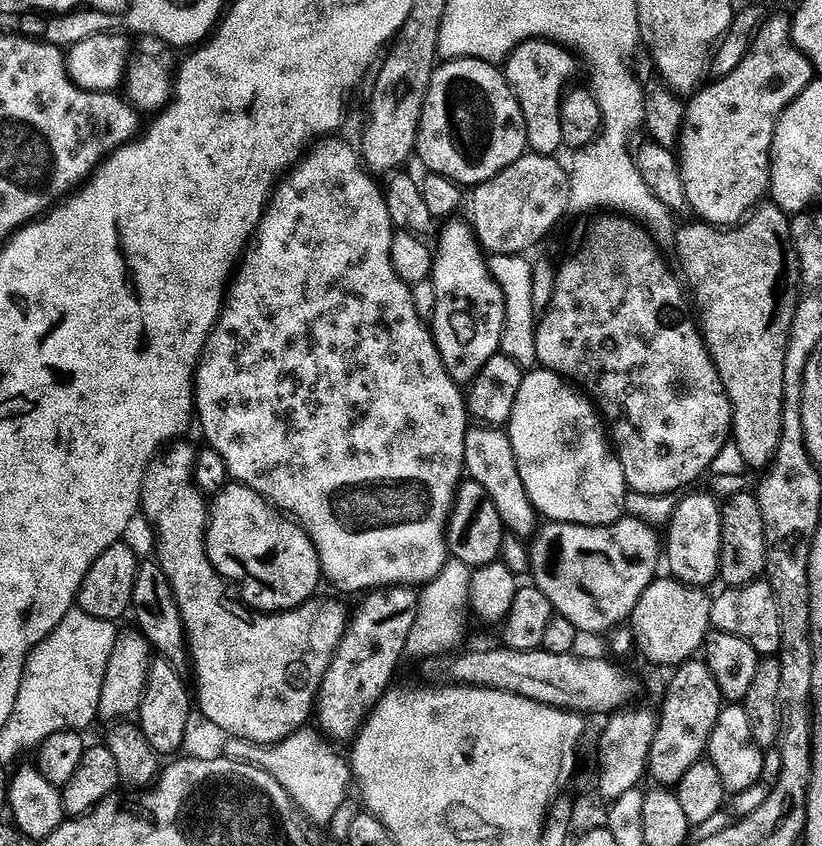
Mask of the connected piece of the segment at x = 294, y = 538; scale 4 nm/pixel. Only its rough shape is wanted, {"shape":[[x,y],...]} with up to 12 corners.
{"shape":[[244,484],[215,493],[214,570],[261,613],[305,607],[312,537]]}

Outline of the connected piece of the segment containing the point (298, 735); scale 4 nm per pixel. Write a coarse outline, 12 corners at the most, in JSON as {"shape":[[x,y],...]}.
{"shape":[[309,730],[239,745],[316,824],[340,812],[354,777]]}

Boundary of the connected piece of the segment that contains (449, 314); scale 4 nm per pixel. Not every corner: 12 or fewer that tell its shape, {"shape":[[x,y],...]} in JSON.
{"shape":[[471,223],[441,228],[430,331],[450,378],[501,351],[505,295]]}

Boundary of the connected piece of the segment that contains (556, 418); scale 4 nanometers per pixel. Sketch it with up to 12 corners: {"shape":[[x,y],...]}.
{"shape":[[524,372],[506,435],[541,517],[625,515],[620,458],[595,403]]}

